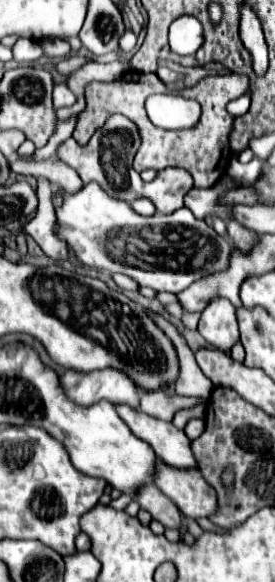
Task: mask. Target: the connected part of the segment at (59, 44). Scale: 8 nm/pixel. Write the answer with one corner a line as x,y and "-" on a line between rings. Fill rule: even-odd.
40,39
40,47
44,49
46,57
66,57
70,55
70,45
62,39

